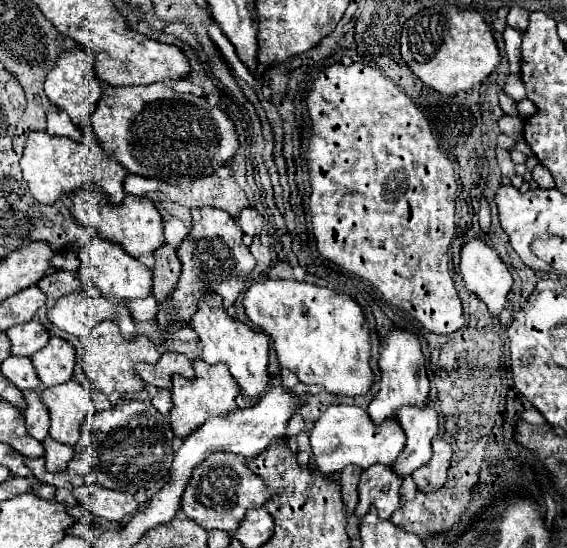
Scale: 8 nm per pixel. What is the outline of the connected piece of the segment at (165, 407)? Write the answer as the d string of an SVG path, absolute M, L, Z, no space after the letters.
M159 390L153 398L151 398L155 410L159 410L161 414L169 414L171 410L171 392L169 390Z

